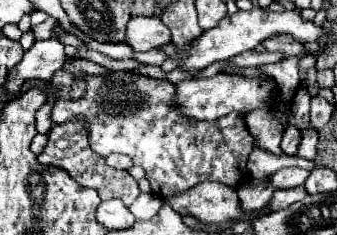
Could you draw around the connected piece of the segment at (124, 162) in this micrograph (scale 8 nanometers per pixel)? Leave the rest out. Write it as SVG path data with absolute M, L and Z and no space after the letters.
M108 155L106 163L114 169L130 169L132 161L126 155Z

